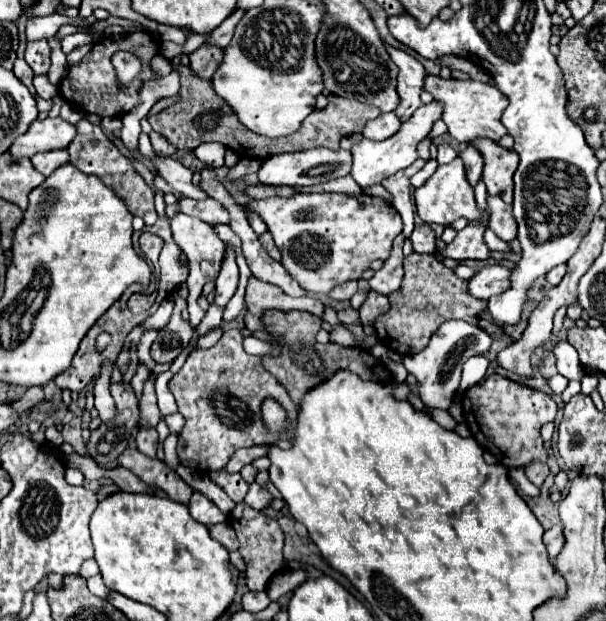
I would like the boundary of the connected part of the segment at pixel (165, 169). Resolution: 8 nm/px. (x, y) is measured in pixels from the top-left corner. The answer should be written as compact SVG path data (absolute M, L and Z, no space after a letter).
M159 157L159 161L155 163L155 171L159 171L161 177L175 191L179 191L185 197L191 197L191 199L197 199L197 201L209 197L199 185L193 185L193 181L191 181L193 171L189 167L185 167L183 163L175 161L173 157Z

